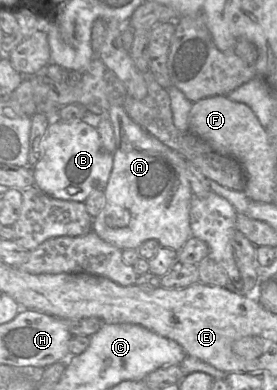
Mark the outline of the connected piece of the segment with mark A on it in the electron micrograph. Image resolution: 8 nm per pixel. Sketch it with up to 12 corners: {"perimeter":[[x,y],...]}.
{"perimeter":[[112,106],[93,232],[120,250],[191,236],[186,160]]}

